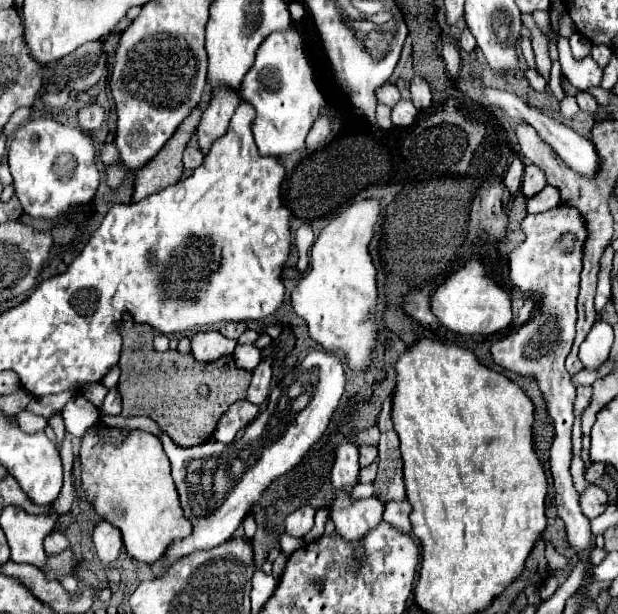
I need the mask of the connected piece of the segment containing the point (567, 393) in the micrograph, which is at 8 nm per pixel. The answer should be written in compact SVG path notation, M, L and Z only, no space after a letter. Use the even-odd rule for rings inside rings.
M564 204L552 210L540 212L540 214L528 214L522 220L522 230L526 234L526 240L510 254L510 280L522 292L530 296L538 296L540 310L526 326L496 340L492 344L492 358L504 370L510 370L522 376L532 376L544 394L546 408L556 430L556 438L550 450L550 472L554 478L554 488L556 488L556 508L558 508L560 518L566 524L570 544L578 550L578 556L582 556L582 552L590 544L592 534L590 534L590 520L582 514L578 506L578 492L570 476L576 388L570 382L570 374L564 370L564 360L570 354L570 348L574 342L576 300L578 300L580 270L582 270L580 244L586 242L588 232L586 232L586 222L580 210L576 210L574 206L564 206ZM564 232L576 234L576 244L570 256L564 256L562 252L554 248L554 242Z

